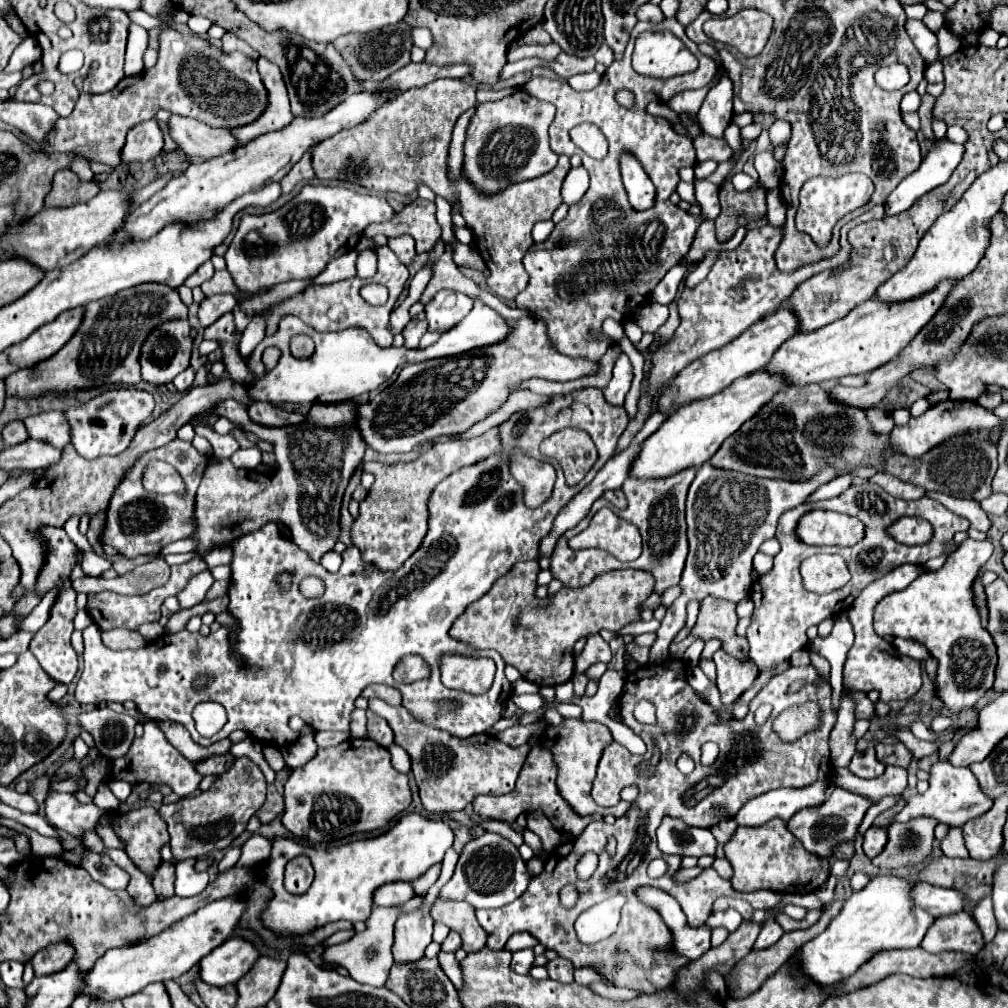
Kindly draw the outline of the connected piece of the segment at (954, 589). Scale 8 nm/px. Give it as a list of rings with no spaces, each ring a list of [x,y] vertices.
[[[966,539],[938,571],[920,573],[908,589],[882,597],[874,607],[876,635],[914,639],[926,645],[930,655],[938,661],[936,679],[932,683],[934,697],[942,699],[956,715],[962,709],[972,709],[994,685],[994,671],[998,663],[996,645],[980,623],[980,611],[972,593],[972,583],[990,555],[992,543],[988,539]]]

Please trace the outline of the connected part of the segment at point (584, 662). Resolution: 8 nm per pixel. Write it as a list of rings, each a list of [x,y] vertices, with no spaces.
[[[592,633],[592,635],[586,637],[586,647],[584,647],[582,655],[576,657],[576,671],[584,673],[586,667],[590,667],[598,661],[608,663],[610,659],[612,659],[612,653],[610,653],[608,643],[598,633]]]

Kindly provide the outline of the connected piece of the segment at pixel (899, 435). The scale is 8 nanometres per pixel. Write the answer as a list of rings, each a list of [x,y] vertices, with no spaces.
[[[942,401],[930,407],[920,417],[910,417],[906,425],[894,425],[890,437],[892,447],[908,457],[922,457],[928,449],[936,447],[940,441],[946,441],[946,437],[954,437],[954,433],[974,433],[978,429],[990,429],[992,439],[996,439],[998,429],[1002,425],[1002,419],[998,419],[990,409],[974,403],[974,401]]]

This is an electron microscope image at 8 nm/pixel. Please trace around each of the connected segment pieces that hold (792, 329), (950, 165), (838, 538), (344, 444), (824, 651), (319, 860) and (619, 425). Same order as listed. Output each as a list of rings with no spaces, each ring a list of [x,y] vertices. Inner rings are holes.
[[[782,307],[776,313],[766,315],[764,319],[754,323],[752,329],[744,331],[740,337],[736,337],[736,341],[732,341],[732,343],[724,345],[722,349],[716,349],[716,351],[712,351],[712,353],[708,353],[708,355],[704,355],[696,361],[692,361],[688,367],[684,367],[678,373],[674,383],[662,395],[660,411],[672,411],[672,409],[682,407],[684,403],[720,393],[720,389],[726,389],[734,379],[744,377],[748,373],[754,373],[756,369],[764,369],[770,363],[776,349],[784,341],[788,341],[790,337],[794,337],[798,333],[798,325],[800,325],[800,319],[796,317],[796,313],[788,307]]]
[[[934,139],[932,149],[924,155],[920,167],[912,175],[902,179],[900,185],[886,199],[884,203],[886,215],[890,217],[890,215],[904,213],[924,193],[944,185],[950,179],[950,173],[960,163],[962,153],[964,153],[962,145],[950,143],[946,139]]]
[[[808,511],[796,531],[808,545],[854,545],[864,537],[864,523],[834,511]]]
[[[228,399],[216,407],[216,413],[240,423],[242,427],[248,427],[258,439],[268,441],[274,445],[276,453],[276,463],[278,469],[274,475],[249,470],[235,468],[230,459],[212,459],[202,483],[196,493],[196,527],[198,531],[194,533],[196,539],[200,539],[198,551],[208,549],[210,545],[230,545],[234,539],[238,539],[244,533],[252,533],[260,529],[260,525],[266,525],[268,521],[274,523],[284,523],[290,527],[292,541],[310,555],[312,561],[320,563],[322,555],[326,551],[332,551],[338,537],[340,537],[340,507],[342,507],[342,497],[346,491],[346,485],[360,465],[366,445],[360,441],[360,433],[354,427],[354,403],[316,403],[312,411],[308,413],[308,419],[300,425],[288,425],[288,427],[262,427],[246,417],[246,411],[242,405],[234,399]]]
[[[840,613],[840,619],[834,621],[832,633],[830,637],[822,639],[816,637],[810,641],[810,663],[824,673],[824,677],[830,675],[830,685],[832,685],[832,703],[836,711],[840,708],[840,695],[844,689],[843,687],[843,667],[846,661],[846,653],[850,651],[854,643],[854,631],[852,631],[852,623],[848,619],[848,613]],[[824,655],[824,657],[822,657]],[[828,661],[830,663],[828,663]],[[832,665],[832,673],[828,671]]]
[[[408,813],[400,817],[400,823],[390,827],[380,837],[362,839],[332,847],[328,851],[314,849],[294,839],[274,839],[272,855],[264,867],[262,881],[274,891],[274,899],[262,913],[266,927],[278,935],[304,935],[332,921],[366,921],[372,911],[372,893],[384,883],[392,881],[414,881],[424,875],[434,863],[440,863],[446,849],[452,847],[454,831],[446,821],[428,819],[420,813]],[[306,855],[312,861],[316,879],[308,893],[294,897],[284,889],[284,867],[290,859]]]
[[[588,387],[588,389],[578,389],[576,393],[568,393],[568,395],[554,395],[554,397],[550,397],[550,403],[540,409],[512,415],[506,423],[500,425],[500,435],[502,435],[506,451],[510,451],[512,447],[520,447],[530,457],[542,459],[538,445],[546,437],[550,437],[552,433],[566,429],[566,427],[582,429],[592,437],[592,441],[598,449],[598,461],[594,465],[594,475],[596,475],[604,467],[604,463],[616,455],[616,445],[618,445],[618,439],[624,433],[626,425],[628,425],[628,415],[626,415],[624,407],[608,405],[598,389]]]

